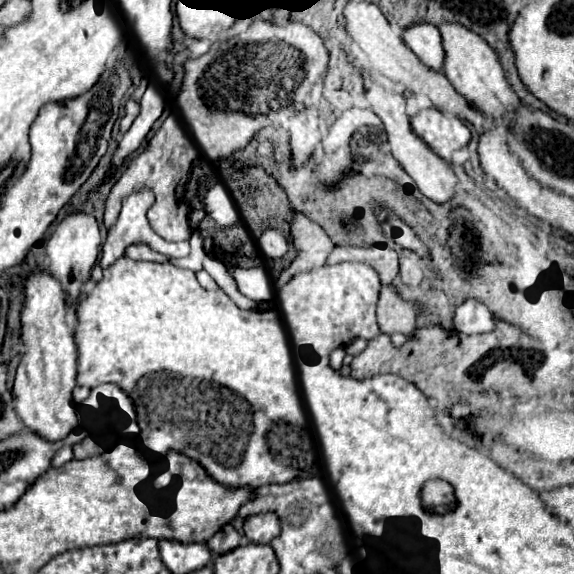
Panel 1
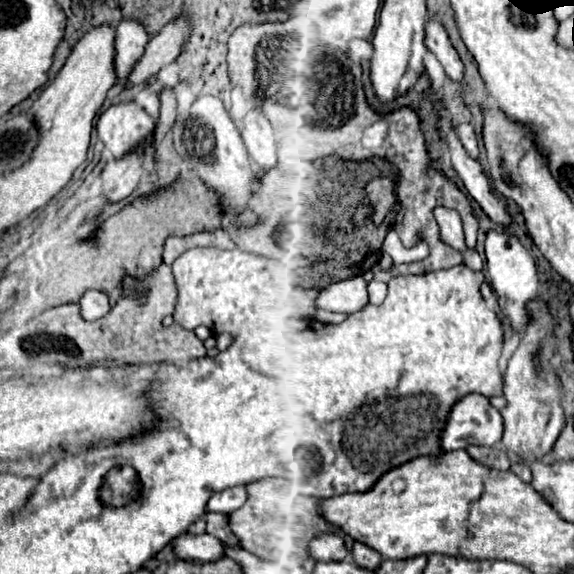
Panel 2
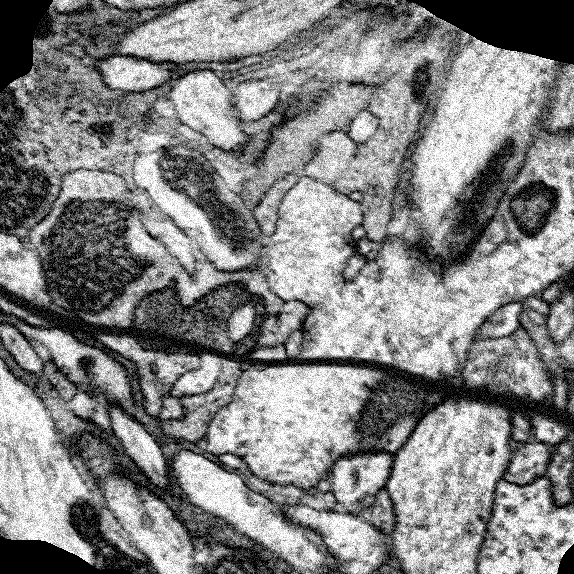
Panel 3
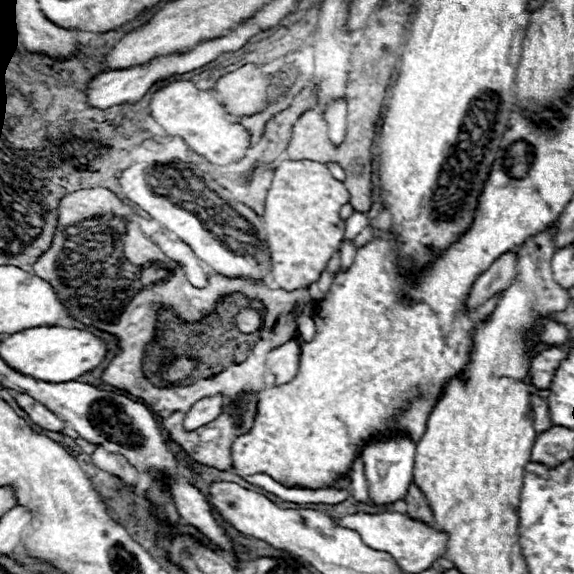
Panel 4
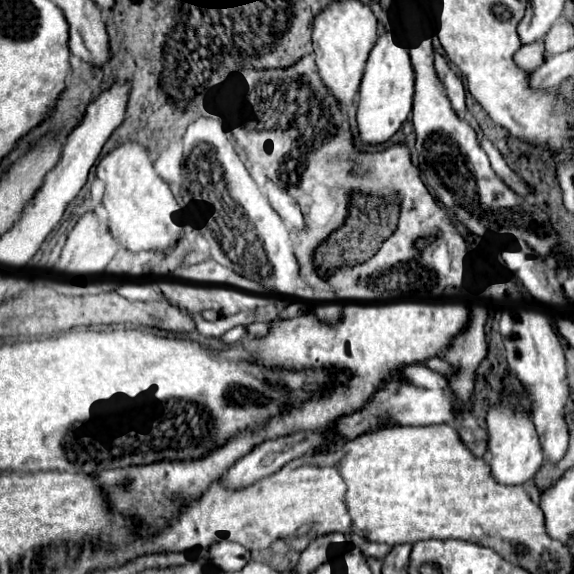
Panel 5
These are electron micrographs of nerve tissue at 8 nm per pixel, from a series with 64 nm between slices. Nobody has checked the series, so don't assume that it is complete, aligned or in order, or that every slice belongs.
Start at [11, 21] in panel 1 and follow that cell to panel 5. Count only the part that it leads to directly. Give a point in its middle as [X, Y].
[528, 57]

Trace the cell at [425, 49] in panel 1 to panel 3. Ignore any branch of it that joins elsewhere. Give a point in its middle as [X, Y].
[128, 74]

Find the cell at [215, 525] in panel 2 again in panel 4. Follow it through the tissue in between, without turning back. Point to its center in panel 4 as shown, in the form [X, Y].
[471, 462]

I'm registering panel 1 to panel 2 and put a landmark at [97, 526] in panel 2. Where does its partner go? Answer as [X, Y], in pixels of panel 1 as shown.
[463, 538]

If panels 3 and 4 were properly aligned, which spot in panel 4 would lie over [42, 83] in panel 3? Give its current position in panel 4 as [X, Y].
[14, 111]

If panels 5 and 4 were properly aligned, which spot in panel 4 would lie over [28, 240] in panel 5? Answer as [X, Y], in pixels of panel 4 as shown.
[258, 22]

